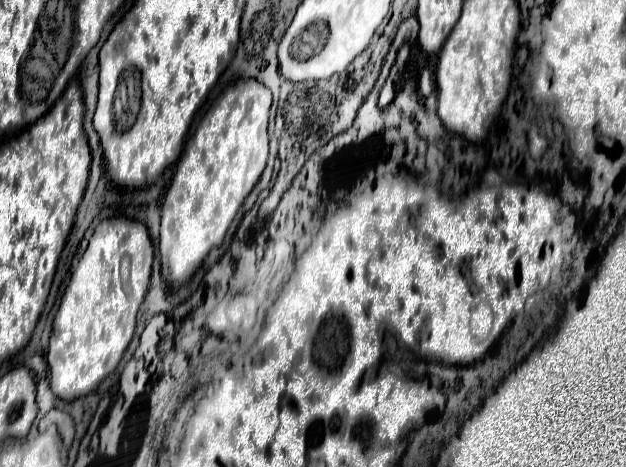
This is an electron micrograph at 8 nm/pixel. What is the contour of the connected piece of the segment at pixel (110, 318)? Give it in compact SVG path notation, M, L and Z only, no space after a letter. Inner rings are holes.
M128 218L102 220L94 230L88 248L78 262L76 272L72 272L72 278L64 290L58 314L52 324L46 362L50 366L52 392L60 400L76 400L80 396L90 394L100 384L100 380L104 380L108 374L116 370L118 362L124 356L124 350L128 348L134 336L136 314L140 304L144 302L150 276L152 276L152 242L146 224Z

